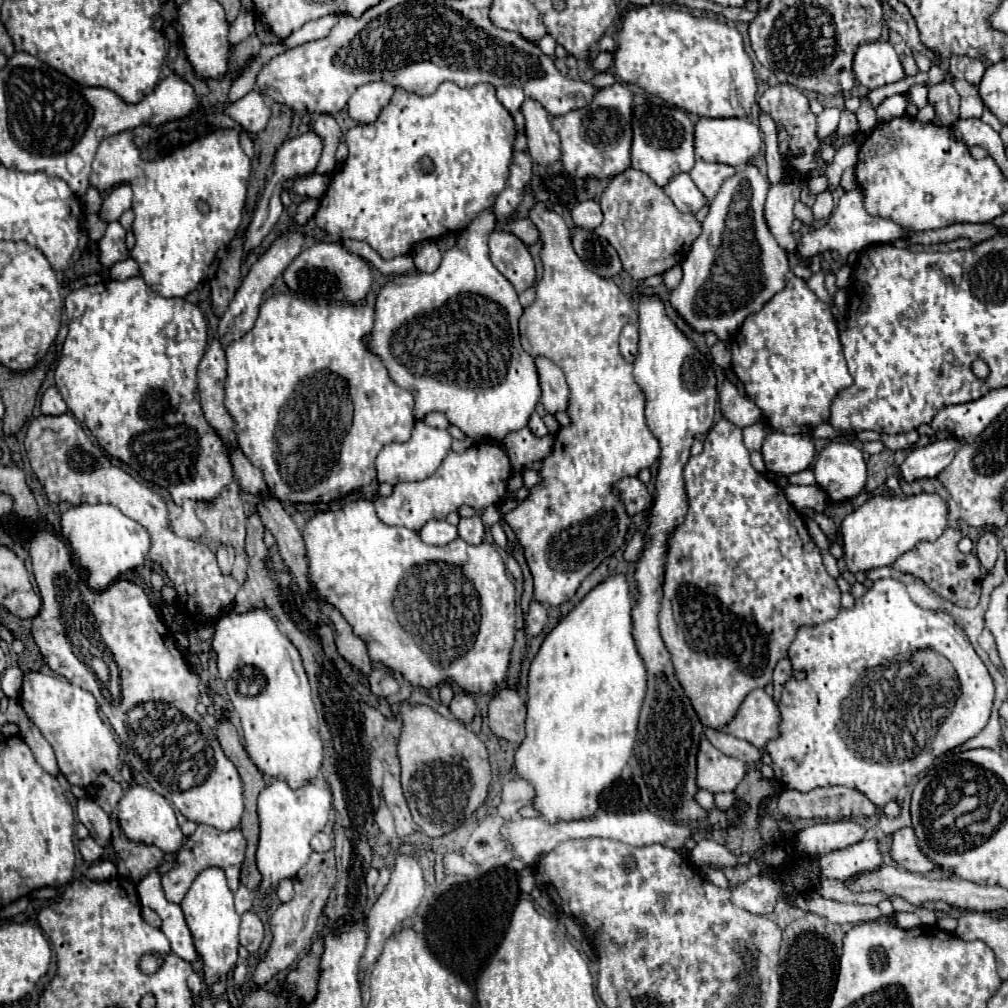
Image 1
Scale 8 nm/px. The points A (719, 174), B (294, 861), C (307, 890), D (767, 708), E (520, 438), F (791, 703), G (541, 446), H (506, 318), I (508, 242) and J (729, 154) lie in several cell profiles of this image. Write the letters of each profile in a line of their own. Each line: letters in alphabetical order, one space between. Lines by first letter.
A
B
C
D
E G
F
H
I
J

